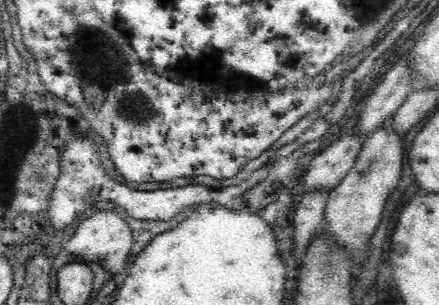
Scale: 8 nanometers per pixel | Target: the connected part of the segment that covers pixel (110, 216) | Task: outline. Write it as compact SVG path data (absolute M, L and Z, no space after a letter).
M95 211L75 227L74 234L66 243L66 251L94 263L102 264L104 269L116 275L126 267L130 249L134 243L133 231L129 223L120 218L114 211Z

